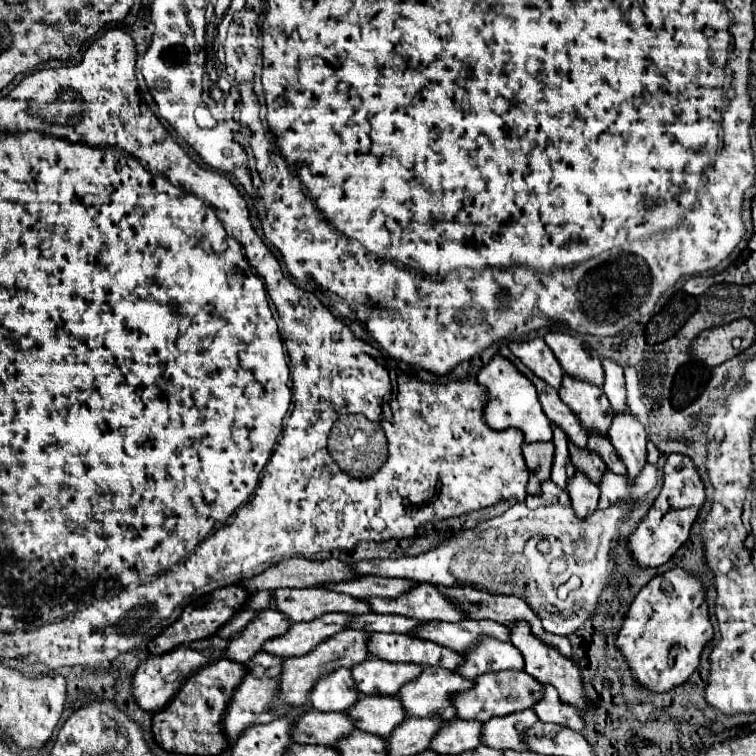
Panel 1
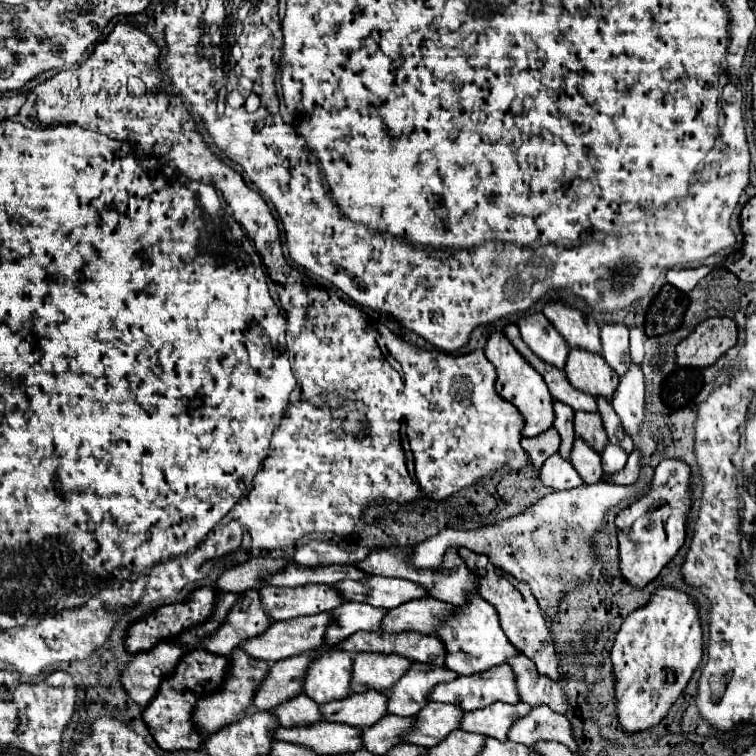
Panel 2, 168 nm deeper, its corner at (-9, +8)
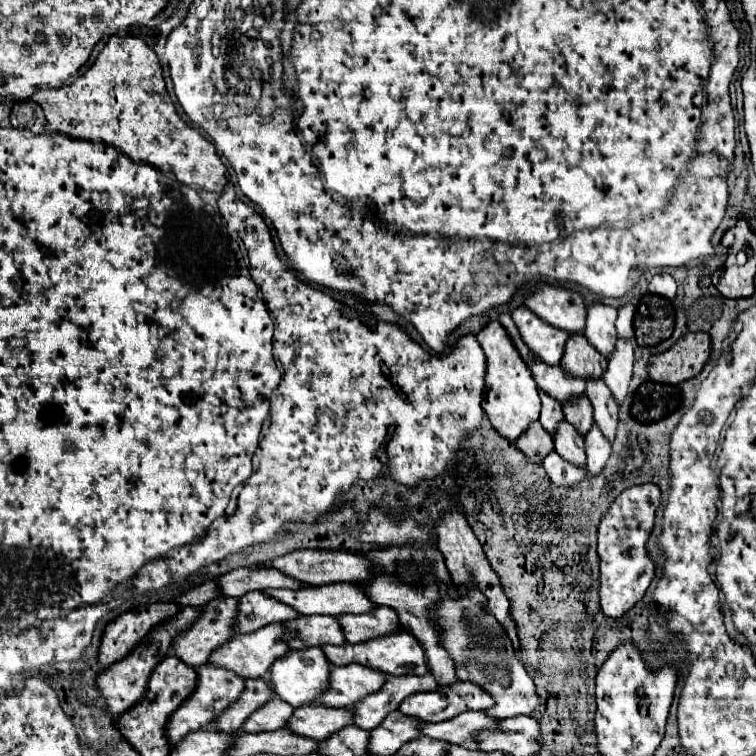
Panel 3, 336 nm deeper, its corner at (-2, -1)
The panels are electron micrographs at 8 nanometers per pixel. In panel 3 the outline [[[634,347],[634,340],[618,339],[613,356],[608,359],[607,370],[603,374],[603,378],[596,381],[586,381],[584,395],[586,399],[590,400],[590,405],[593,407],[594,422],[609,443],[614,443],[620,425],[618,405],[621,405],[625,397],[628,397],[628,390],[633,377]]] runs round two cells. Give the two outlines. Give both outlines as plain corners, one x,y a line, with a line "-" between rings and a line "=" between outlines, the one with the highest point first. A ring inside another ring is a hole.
618,339
613,356
608,359
608,366
603,374
603,382
613,395
614,402
621,405
628,397
629,386
633,377
635,341
=
602,379
596,381
586,381
585,390
586,399
590,400
593,407
594,422
606,441
614,443
620,418
618,414
618,405
614,402
613,395

